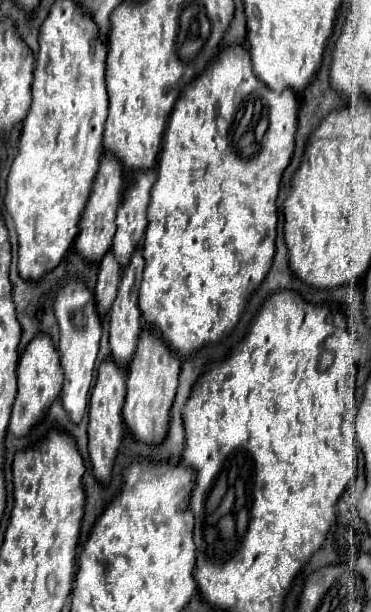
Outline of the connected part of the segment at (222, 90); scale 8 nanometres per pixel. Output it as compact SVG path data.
M231 45L189 83L175 103L163 137L157 181L147 209L147 235L143 243L143 283L139 309L175 353L193 355L209 343L233 333L247 299L265 279L275 253L277 195L285 167L295 149L297 95L289 89L275 93L263 85L251 67L245 47Z

